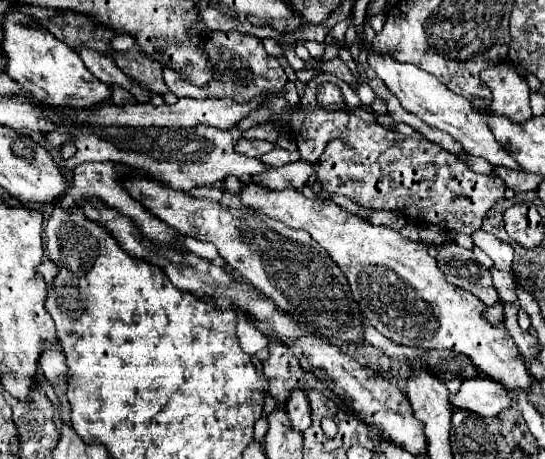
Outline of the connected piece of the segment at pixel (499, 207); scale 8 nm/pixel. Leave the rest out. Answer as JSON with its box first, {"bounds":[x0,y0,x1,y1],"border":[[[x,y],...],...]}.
{"bounds":[483,198,515,240],"border":[[[501,198],[495,202],[495,206],[487,212],[485,220],[483,220],[483,230],[485,232],[491,232],[493,236],[497,236],[499,240],[505,240],[507,238],[507,232],[503,228],[503,212],[515,204],[515,198],[513,200],[507,200],[507,198]]]}

